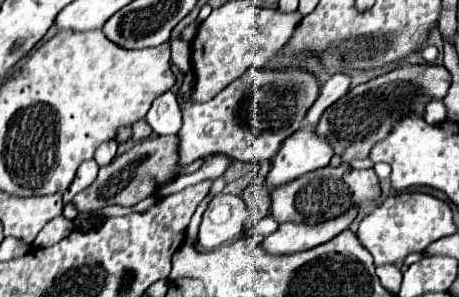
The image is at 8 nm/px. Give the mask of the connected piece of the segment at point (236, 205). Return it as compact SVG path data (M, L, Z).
M216 194L202 216L198 246L204 250L212 250L228 240L238 238L244 232L246 220L248 208L240 196Z

